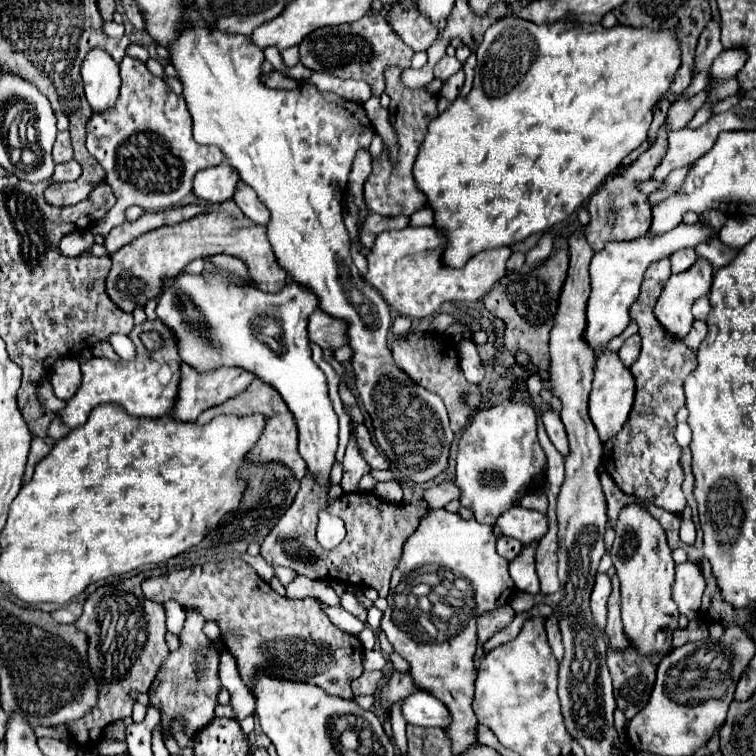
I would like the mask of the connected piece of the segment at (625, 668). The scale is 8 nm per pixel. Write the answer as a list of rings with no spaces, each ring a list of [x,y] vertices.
[[[633,648],[623,652],[609,650],[607,666],[613,676],[617,708],[631,720],[645,704],[655,684],[655,670],[661,656],[639,656]]]

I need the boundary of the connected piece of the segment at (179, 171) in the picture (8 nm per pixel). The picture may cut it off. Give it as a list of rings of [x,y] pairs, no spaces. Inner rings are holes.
[[[125,56],[121,60],[121,92],[117,98],[117,104],[109,108],[109,112],[97,112],[87,122],[87,150],[97,162],[105,168],[107,176],[105,182],[113,188],[113,194],[117,198],[117,204],[99,220],[95,222],[89,232],[93,236],[107,236],[113,226],[119,226],[125,222],[125,210],[129,206],[141,206],[143,210],[163,210],[167,206],[173,206],[181,202],[185,194],[191,192],[193,176],[203,170],[211,168],[223,162],[223,154],[217,152],[215,146],[201,146],[193,140],[193,118],[189,116],[187,104],[181,96],[171,92],[167,82],[163,78],[153,76],[147,66],[131,56]]]

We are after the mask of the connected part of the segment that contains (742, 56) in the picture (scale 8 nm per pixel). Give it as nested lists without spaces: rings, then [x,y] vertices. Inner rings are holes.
[[[741,48],[725,50],[713,60],[711,76],[713,78],[733,78],[733,76],[737,76],[737,72],[741,72],[747,58],[749,58],[749,54]]]

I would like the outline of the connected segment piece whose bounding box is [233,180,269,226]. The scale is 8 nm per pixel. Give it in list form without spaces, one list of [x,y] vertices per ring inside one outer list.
[[[243,180],[237,182],[237,192],[233,196],[233,200],[237,202],[237,206],[243,210],[243,214],[247,218],[251,218],[255,224],[265,226],[269,222],[269,210],[265,208],[265,204],[257,198],[257,194],[253,192],[253,188],[249,188],[249,184],[245,184]]]

